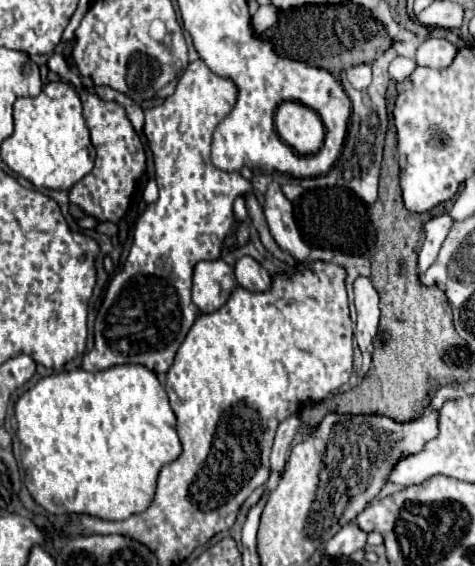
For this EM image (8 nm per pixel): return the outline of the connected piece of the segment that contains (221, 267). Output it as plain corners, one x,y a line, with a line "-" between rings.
224,260
198,262
198,266
194,268
192,302
198,306
200,314
210,314
224,306
224,302
228,300
228,292
222,290
220,280
232,274
234,270

